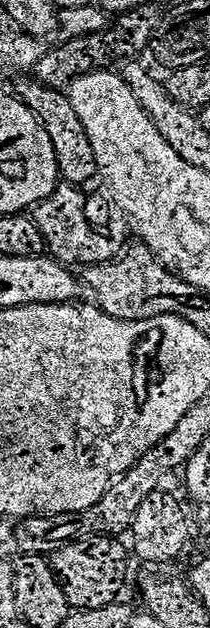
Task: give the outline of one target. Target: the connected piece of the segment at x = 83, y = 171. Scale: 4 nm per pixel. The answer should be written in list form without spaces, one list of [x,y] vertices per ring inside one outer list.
[[[31,78],[28,84],[21,85],[17,92],[49,134],[53,142],[53,150],[57,154],[60,177],[68,184],[87,186],[87,183],[97,176],[93,142],[89,142],[89,134],[85,126],[81,126],[81,118],[77,118],[77,110],[73,110],[70,95],[64,94],[60,89],[46,87],[35,78]]]

